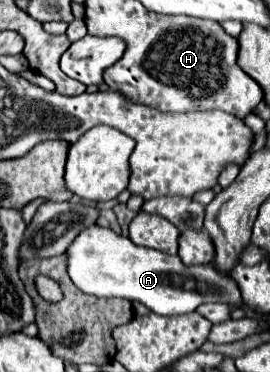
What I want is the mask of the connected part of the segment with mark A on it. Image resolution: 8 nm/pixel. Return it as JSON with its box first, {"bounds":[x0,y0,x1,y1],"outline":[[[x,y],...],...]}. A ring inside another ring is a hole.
{"bounds":[66,223,242,315],"outline":[[[98,223],[82,229],[66,249],[66,267],[72,283],[94,297],[120,297],[138,301],[158,315],[182,315],[202,303],[220,301],[232,309],[242,305],[236,281],[220,275],[214,265],[186,267],[180,257],[166,255],[158,249],[134,245],[128,237],[114,233]]]}

